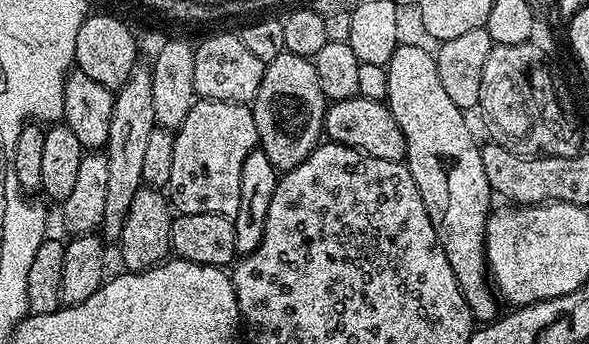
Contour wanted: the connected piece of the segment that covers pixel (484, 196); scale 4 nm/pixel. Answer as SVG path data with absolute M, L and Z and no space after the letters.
M401 42L386 67L386 103L408 143L406 163L418 186L418 194L422 194L426 214L430 214L430 226L438 234L438 242L450 262L450 270L454 270L454 278L458 278L473 317L480 322L491 322L498 316L498 296L490 283L488 259L484 256L484 231L494 193L490 182L486 182L480 144L464 121L465 113L450 102L442 87L436 57L431 51L427 52L420 44Z

